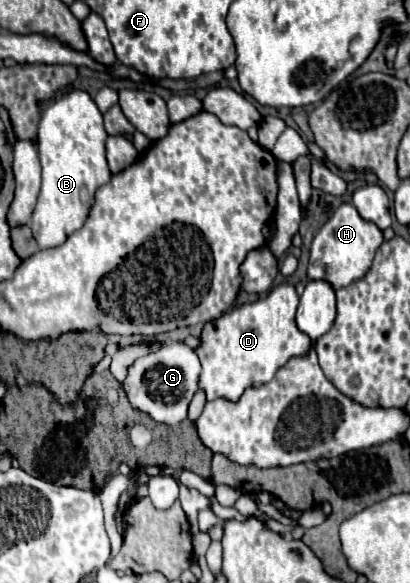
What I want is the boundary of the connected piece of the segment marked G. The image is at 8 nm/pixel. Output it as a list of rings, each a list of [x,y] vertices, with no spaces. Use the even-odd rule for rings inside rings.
[[[170,342],[162,350],[142,356],[130,366],[124,390],[128,392],[128,400],[134,408],[150,414],[156,422],[174,426],[186,418],[188,404],[198,390],[196,380],[200,370],[200,360],[192,348],[188,348],[182,342]]]

